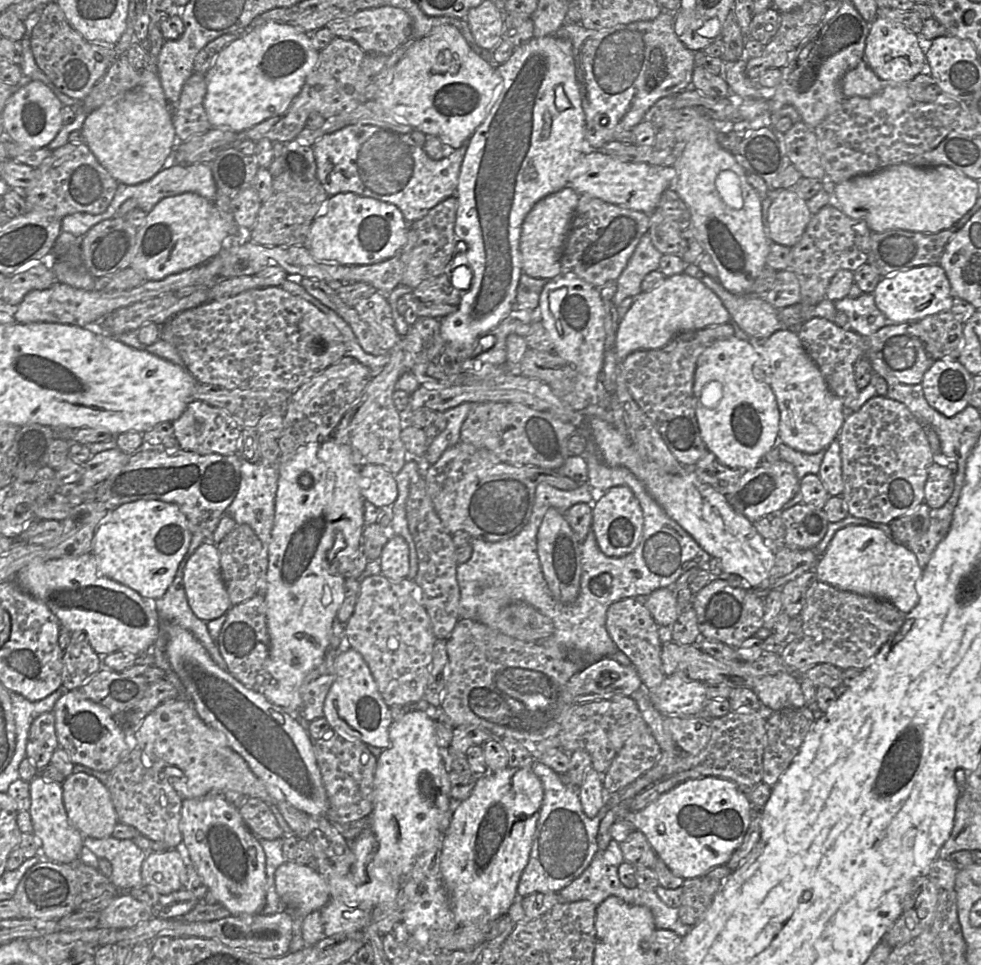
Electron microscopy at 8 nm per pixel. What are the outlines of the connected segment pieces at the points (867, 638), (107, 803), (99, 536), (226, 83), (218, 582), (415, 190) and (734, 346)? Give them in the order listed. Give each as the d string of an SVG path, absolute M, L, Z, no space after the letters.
M815 581L808 590L800 615L800 630L789 637L780 652L793 671L803 671L819 663L829 663L841 670L864 669L900 629L905 616L886 599L842 591L821 581Z
M73 772L62 782L63 803L70 823L85 837L96 839L112 836L118 822L111 795L96 777Z
M137 500L113 509L99 523L91 552L100 574L131 588L145 600L156 600L173 582L192 535L176 505L159 500Z
M268 21L246 30L224 47L205 73L203 105L212 128L242 132L284 113L301 91L306 77L318 60L319 51L314 47L310 34L289 23Z
M212 540L203 542L189 557L184 567L183 580L191 610L205 623L225 615L232 606L221 576L219 553Z
M348 125L342 129L339 129L333 133L324 135L317 140L313 145L314 156L317 166L317 179L324 187L329 196L333 196L338 193L352 192L360 196L374 198L383 202L387 202L397 206L402 212L404 219L408 223L412 223L416 220L423 218L429 210L431 210L438 203L447 199L450 196L455 195L459 182L459 174L462 166L462 162L467 149L467 143L458 149L448 149L448 155L441 160L431 159L425 152L423 147L417 145L414 140L408 134L404 134L395 130L391 130L376 125Z
M733 335L706 348L698 357L694 374L693 395L700 436L721 464L741 471L756 468L761 457L777 446L780 411L770 385L753 375L753 366L759 358L760 354L749 341Z

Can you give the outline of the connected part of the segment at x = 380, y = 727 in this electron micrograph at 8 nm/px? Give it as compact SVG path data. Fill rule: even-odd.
M345 646L337 653L334 666L335 680L324 701L323 717L331 729L350 739L381 749L387 748L390 745L389 728L393 718L362 655Z

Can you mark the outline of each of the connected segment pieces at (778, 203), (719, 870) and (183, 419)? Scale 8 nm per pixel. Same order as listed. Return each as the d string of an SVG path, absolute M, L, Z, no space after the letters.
M783 189L768 210L769 239L793 247L801 240L811 218L807 201L793 189Z
M721 865L701 876L685 879L678 907L680 920L691 927L697 924L731 873L732 870L727 865Z
M199 400L191 401L183 414L172 422L174 437L178 440L180 448L185 451L192 451L200 455L238 454L239 437L242 428L235 419L224 409L211 406Z

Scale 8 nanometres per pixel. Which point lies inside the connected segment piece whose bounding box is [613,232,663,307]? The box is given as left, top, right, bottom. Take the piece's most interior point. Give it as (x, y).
(646, 258)

